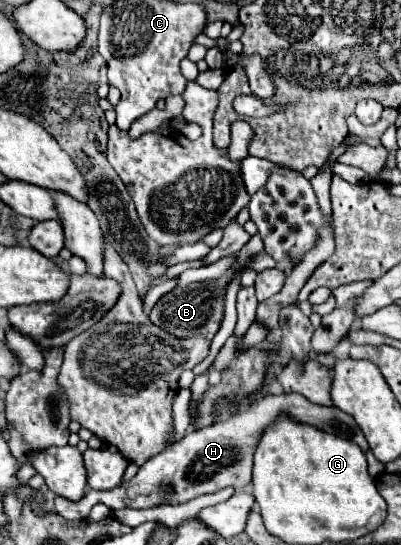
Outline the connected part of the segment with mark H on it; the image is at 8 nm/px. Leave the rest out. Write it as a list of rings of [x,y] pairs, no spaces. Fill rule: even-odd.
[[[266,394],[258,400],[254,400],[252,406],[242,410],[238,416],[234,416],[226,422],[220,422],[220,424],[216,422],[212,426],[204,426],[196,432],[190,432],[180,442],[166,448],[166,452],[152,456],[146,464],[140,466],[138,474],[128,484],[122,484],[122,486],[106,490],[106,492],[86,490],[86,494],[78,502],[70,502],[68,498],[56,496],[54,498],[56,512],[60,516],[64,516],[66,520],[84,520],[84,518],[88,518],[92,506],[98,502],[106,504],[112,510],[120,510],[126,506],[128,508],[150,508],[150,506],[158,506],[158,504],[184,504],[184,502],[194,500],[202,494],[218,492],[224,488],[238,490],[238,488],[250,484],[254,448],[256,448],[264,428],[268,424],[272,424],[274,418],[282,410],[288,412],[288,416],[292,416],[294,420],[312,424],[312,426],[316,426],[324,432],[330,432],[330,434],[338,434],[340,438],[348,438],[348,440],[356,442],[364,452],[368,450],[368,442],[366,442],[362,430],[354,424],[354,418],[350,414],[338,410],[336,406],[318,406],[318,404],[312,404],[310,400],[302,400],[302,396],[298,396],[298,394],[280,394],[280,396]]]

